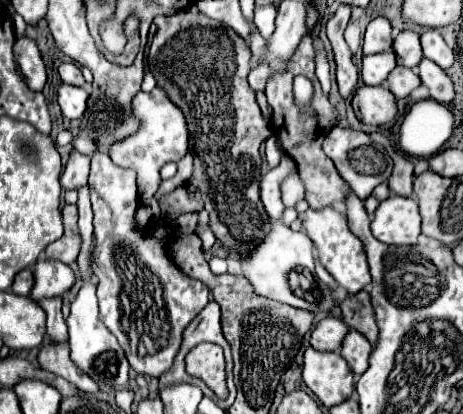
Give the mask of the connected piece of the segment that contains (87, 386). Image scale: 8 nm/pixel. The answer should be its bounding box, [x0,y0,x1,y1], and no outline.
[38,342,98,394]

